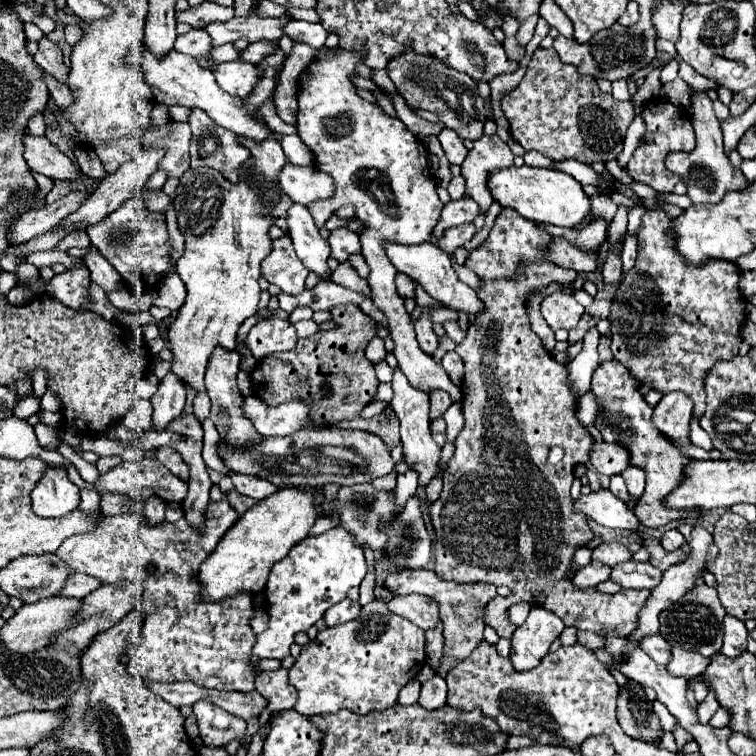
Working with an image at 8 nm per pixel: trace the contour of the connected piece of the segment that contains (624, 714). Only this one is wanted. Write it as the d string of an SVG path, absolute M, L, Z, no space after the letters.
M628 684L618 696L618 724L630 738L660 746L660 740L664 738L664 728L660 726L658 716L654 716L652 702L642 692L628 694L630 688L632 686Z

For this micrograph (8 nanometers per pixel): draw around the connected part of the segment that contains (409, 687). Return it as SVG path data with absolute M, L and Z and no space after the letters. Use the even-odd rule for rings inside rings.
M412 680L412 682L408 682L408 684L400 690L400 694L398 694L398 704L402 704L402 706L416 704L416 702L418 702L418 694L420 694L420 682Z

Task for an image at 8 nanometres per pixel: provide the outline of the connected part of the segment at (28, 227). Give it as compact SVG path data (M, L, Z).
M70 192L64 198L56 200L54 204L42 208L42 210L28 210L26 214L22 214L22 218L16 218L16 222L12 224L12 230L8 232L8 242L10 244L22 244L28 242L30 238L52 230L54 226L58 226L64 218L68 218L72 212L76 212L80 208L80 204L90 196L90 192Z

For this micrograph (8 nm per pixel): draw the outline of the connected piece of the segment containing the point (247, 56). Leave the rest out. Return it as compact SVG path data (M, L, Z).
M266 40L254 42L254 44L250 44L250 46L240 54L240 58L246 60L246 62L252 62L252 64L258 64L258 62L264 60L264 56L270 56L276 46L278 46L276 40L274 40L274 42L266 42Z

